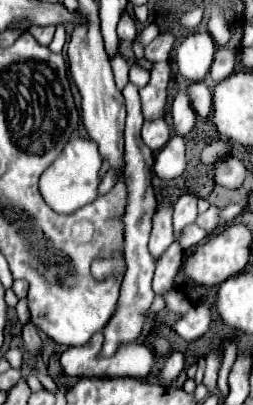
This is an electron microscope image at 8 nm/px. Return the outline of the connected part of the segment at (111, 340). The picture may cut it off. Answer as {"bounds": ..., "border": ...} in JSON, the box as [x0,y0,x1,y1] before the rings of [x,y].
{"bounds":[103,83,155,357],"border":[[[127,83],[123,89],[125,105],[127,105],[127,125],[125,125],[125,171],[129,177],[129,205],[125,211],[125,231],[127,231],[127,243],[125,243],[125,257],[127,257],[127,275],[123,279],[121,287],[121,309],[117,309],[117,317],[109,321],[105,327],[105,343],[103,343],[103,357],[113,357],[119,347],[135,343],[141,337],[143,321],[141,313],[149,309],[153,303],[155,293],[151,291],[151,279],[155,271],[155,259],[151,257],[147,243],[151,235],[151,219],[155,213],[155,195],[151,187],[151,167],[153,167],[153,153],[147,145],[141,141],[141,125],[143,125],[143,111],[141,111],[141,99],[137,93],[137,87],[133,83]]]}

